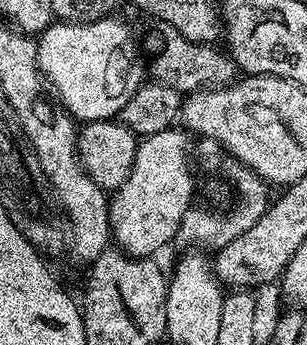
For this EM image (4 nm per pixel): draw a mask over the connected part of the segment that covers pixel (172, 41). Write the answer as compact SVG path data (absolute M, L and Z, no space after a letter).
M163 26L164 40L158 33L152 32L142 40L145 53L160 52L150 60L150 76L155 83L170 86L175 92L187 94L196 92L199 88L222 88L237 79L238 69L227 51L217 49L211 44L195 44L190 38L182 38L174 26Z

